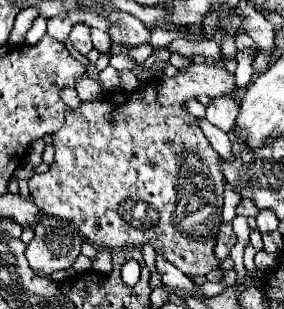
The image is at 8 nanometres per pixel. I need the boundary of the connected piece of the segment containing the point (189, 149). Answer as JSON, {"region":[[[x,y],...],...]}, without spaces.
{"region":[[[190,64],[184,72],[178,72],[174,78],[164,78],[160,80],[152,80],[146,86],[140,86],[138,94],[108,94],[106,98],[98,100],[98,102],[82,102],[78,110],[68,110],[66,114],[66,122],[64,126],[52,134],[52,144],[56,148],[56,160],[50,166],[50,170],[46,174],[34,174],[30,178],[30,196],[34,200],[34,204],[38,204],[40,212],[48,214],[48,216],[56,216],[62,220],[68,220],[72,224],[78,226],[78,230],[88,238],[90,244],[94,244],[96,248],[130,248],[130,246],[144,246],[150,244],[156,252],[160,252],[164,258],[168,258],[168,262],[172,262],[176,268],[180,268],[186,276],[204,276],[210,270],[216,270],[220,266],[220,260],[214,258],[214,244],[216,244],[216,234],[218,228],[222,224],[222,194],[224,194],[224,178],[220,172],[220,156],[214,152],[214,148],[210,148],[210,142],[206,140],[206,136],[202,134],[197,119],[193,115],[182,108],[182,102],[188,98],[194,98],[198,94],[206,94],[206,96],[222,96],[228,94],[236,88],[236,80],[234,74],[230,74],[226,68],[210,68],[206,64]]]}

